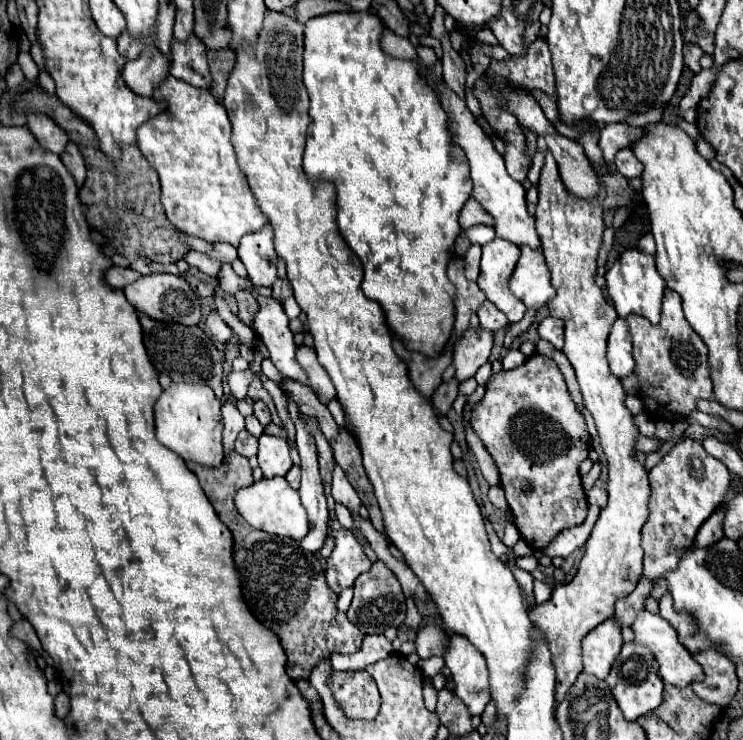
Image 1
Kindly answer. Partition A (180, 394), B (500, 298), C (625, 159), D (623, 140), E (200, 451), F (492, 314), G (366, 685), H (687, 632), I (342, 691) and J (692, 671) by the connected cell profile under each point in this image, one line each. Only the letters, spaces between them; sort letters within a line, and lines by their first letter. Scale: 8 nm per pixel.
A E
B
C
D
F
G I
H
J

